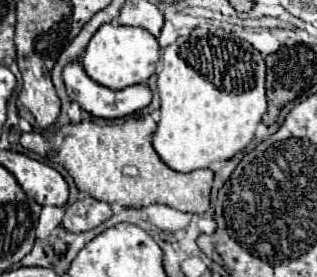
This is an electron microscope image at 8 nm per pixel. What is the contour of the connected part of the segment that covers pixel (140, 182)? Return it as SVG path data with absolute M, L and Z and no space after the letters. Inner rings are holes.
M132 116L126 118L126 122L112 124L96 124L92 120L84 120L80 124L68 124L58 132L22 134L20 144L44 160L62 164L74 178L78 190L90 194L96 200L104 200L108 204L118 202L126 208L168 204L182 212L208 212L214 172L204 168L182 174L168 168L152 146L154 130L156 122L152 116Z

